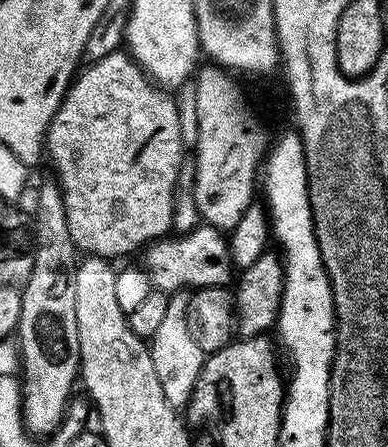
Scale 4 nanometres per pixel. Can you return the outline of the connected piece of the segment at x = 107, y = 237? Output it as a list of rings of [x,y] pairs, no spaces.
[[[129,53],[109,54],[104,56],[104,60],[90,62],[87,67],[86,71],[83,69],[71,81],[70,89],[63,96],[62,103],[58,105],[54,119],[51,120],[50,126],[46,129],[44,150],[48,155],[48,162],[50,158],[55,172],[58,173],[56,181],[62,187],[64,208],[68,216],[68,232],[72,232],[74,245],[78,247],[83,255],[115,260],[114,258],[120,257],[121,254],[132,253],[137,246],[138,250],[155,239],[165,238],[171,233],[178,180],[184,170],[184,167],[182,167],[182,114],[178,111],[173,96],[170,95],[173,93],[169,89],[155,84],[150,75],[130,57]]]

